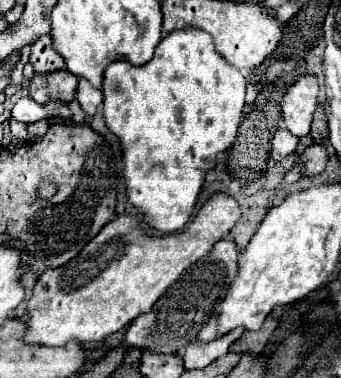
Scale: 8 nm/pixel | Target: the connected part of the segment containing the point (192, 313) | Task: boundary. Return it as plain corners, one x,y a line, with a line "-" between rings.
220,240
216,242
212,254
204,256
198,266
192,266
186,270
182,280
168,288
164,298
152,306
150,312
136,318
130,328
126,330
124,344
128,348
140,348
140,350
152,350
160,354
170,352
182,352
186,344
190,344
196,334
206,326
210,316
216,312
216,306
226,298
230,282
238,274
238,250
234,240

